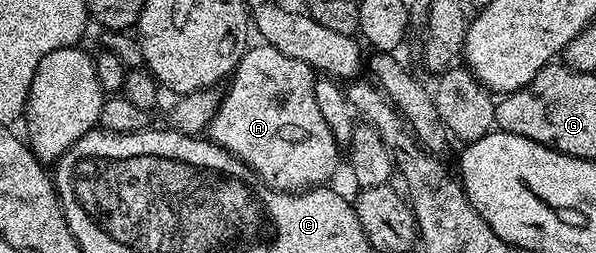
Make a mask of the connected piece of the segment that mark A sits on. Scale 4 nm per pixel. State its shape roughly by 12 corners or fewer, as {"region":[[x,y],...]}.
{"region":[[248,47],[209,136],[270,187],[339,168],[304,60]]}

